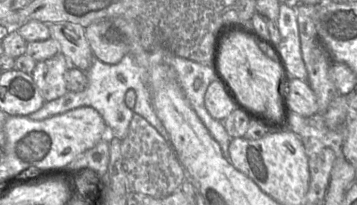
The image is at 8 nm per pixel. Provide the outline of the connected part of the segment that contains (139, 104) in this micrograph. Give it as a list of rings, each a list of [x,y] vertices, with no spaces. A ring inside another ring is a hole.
[[[126,54],[119,63],[114,65],[106,64],[94,56],[90,68],[84,72],[87,75],[88,84],[83,91],[68,91],[65,95],[55,100],[45,102],[38,111],[31,113],[28,117],[32,120],[43,120],[75,108],[92,107],[99,112],[105,121],[109,130],[109,137],[123,140],[127,135],[131,119],[137,114],[148,121],[170,144],[169,134],[158,118],[152,103],[148,73],[145,68],[135,62],[131,54]],[[128,90],[134,90],[136,94],[136,101],[132,108],[128,107],[125,102]]]

